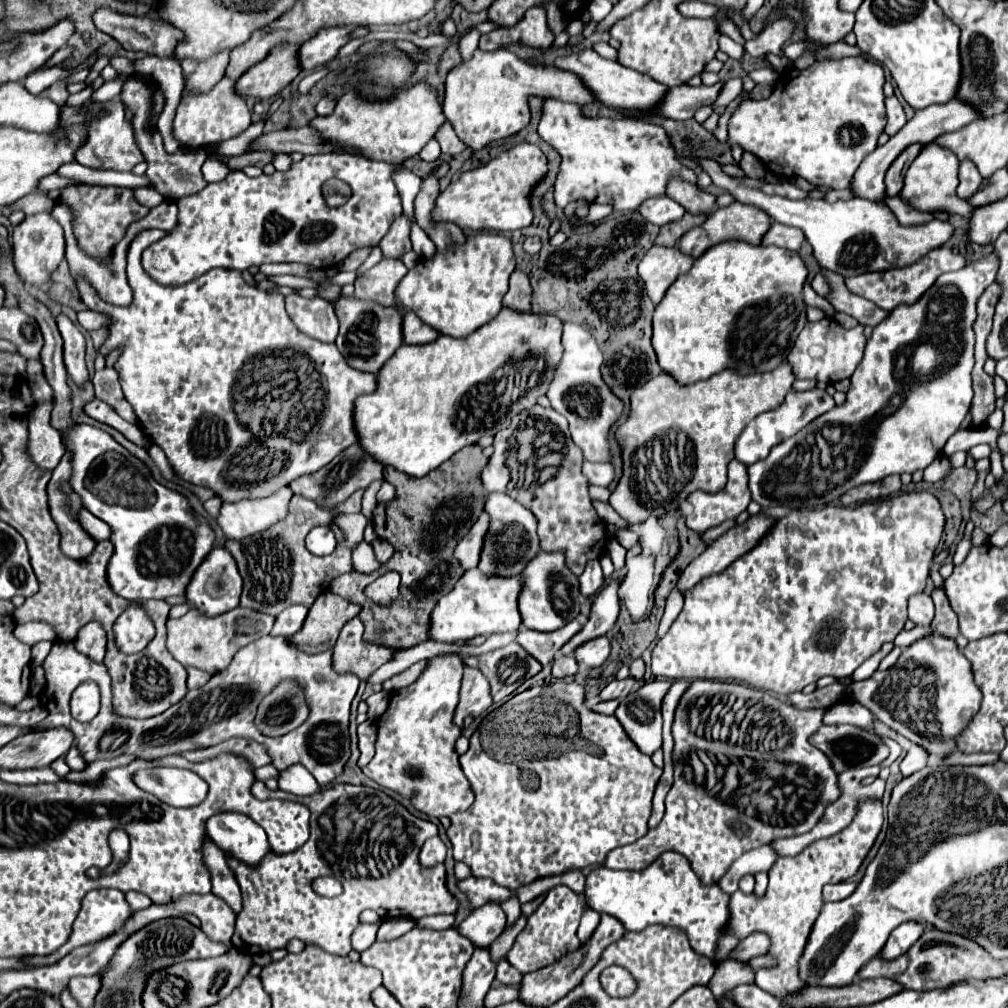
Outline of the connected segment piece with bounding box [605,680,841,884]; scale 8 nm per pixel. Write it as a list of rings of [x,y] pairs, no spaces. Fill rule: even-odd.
[[[691,682],[677,704],[671,728],[675,740],[675,782],[665,798],[663,820],[631,846],[611,850],[605,866],[611,870],[643,870],[659,854],[673,850],[691,862],[703,884],[717,884],[741,854],[775,838],[809,832],[823,816],[827,802],[835,802],[841,796],[829,760],[817,756],[817,748],[809,744],[809,736],[823,724],[823,714],[823,710],[799,710],[763,690],[735,682]],[[799,768],[809,770],[813,778],[801,780],[791,776],[789,770],[797,772]],[[743,782],[747,782],[749,790],[755,790],[753,782],[759,782],[767,792],[777,786],[795,786],[793,792],[783,792],[783,828],[765,824],[757,812],[749,814],[745,808],[739,808],[743,806]]]

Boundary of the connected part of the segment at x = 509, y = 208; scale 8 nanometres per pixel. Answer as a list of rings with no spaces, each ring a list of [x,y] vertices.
[[[517,142],[513,148],[503,150],[497,158],[485,166],[463,172],[459,180],[451,182],[449,188],[439,194],[433,210],[435,222],[457,222],[463,230],[493,230],[513,232],[533,222],[531,192],[547,176],[547,158],[539,146],[529,142]]]

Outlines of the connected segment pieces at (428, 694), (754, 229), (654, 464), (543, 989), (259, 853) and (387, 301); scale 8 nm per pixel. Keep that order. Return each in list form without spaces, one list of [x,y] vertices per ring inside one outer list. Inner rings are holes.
[[[439,656],[427,662],[417,682],[393,692],[389,708],[377,720],[379,728],[377,754],[363,768],[365,776],[375,780],[379,786],[389,788],[399,796],[411,800],[411,804],[429,818],[441,818],[441,816],[451,816],[455,812],[463,812],[473,804],[475,798],[469,780],[465,778],[461,764],[457,760],[459,754],[455,752],[455,740],[461,736],[461,728],[453,724],[453,712],[459,702],[461,676],[463,676],[463,660],[459,656]]]
[[[733,202],[727,208],[713,210],[701,226],[695,226],[693,230],[685,232],[683,238],[679,240],[679,250],[685,250],[685,254],[693,254],[693,258],[699,258],[707,248],[711,248],[713,244],[719,244],[723,240],[745,240],[749,244],[761,244],[761,240],[769,228],[771,228],[771,218],[767,212],[763,212],[761,208],[751,206],[751,204]]]
[[[783,362],[771,372],[753,374],[739,374],[733,368],[727,368],[707,380],[699,380],[687,386],[681,386],[669,374],[661,372],[657,378],[647,382],[647,386],[641,386],[633,392],[629,418],[617,430],[617,438],[623,446],[623,478],[611,494],[609,504],[633,526],[649,516],[677,510],[679,502],[685,500],[691,490],[719,490],[719,486],[723,486],[727,480],[727,464],[735,458],[733,444],[737,436],[743,432],[751,418],[779,406],[791,390],[793,382],[795,374],[789,362]]]
[[[601,914],[600,919],[601,922],[599,922],[599,926],[595,928],[593,936],[591,936],[585,944],[581,944],[575,952],[563,956],[563,958],[557,960],[555,964],[549,964],[547,968],[541,968],[541,970],[537,970],[537,972],[529,972],[529,974],[523,976],[521,990],[519,990],[519,998],[521,998],[525,1004],[527,1004],[527,1002],[535,1002],[535,1006],[551,1006],[553,1002],[557,1002],[559,998],[563,998],[563,996],[565,996],[569,990],[573,990],[573,988],[583,980],[583,976],[597,964],[597,960],[601,958],[601,952],[603,952],[609,944],[617,942],[617,940],[627,932],[623,926],[619,926],[619,920],[613,918],[613,916]]]
[[[215,814],[207,820],[207,834],[225,856],[247,866],[259,866],[269,852],[265,830],[243,814]]]
[[[383,258],[377,266],[363,272],[355,280],[355,298],[373,300],[383,306],[395,306],[395,288],[403,274],[407,274],[407,268],[401,260]]]

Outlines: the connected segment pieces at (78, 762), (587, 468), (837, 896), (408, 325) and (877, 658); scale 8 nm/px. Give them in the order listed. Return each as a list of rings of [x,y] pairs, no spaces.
[[[75,744],[69,748],[69,752],[67,752],[65,760],[67,760],[67,764],[71,766],[71,770],[83,770],[83,768],[87,766],[87,764],[83,762],[83,756],[81,756],[81,752],[77,750],[77,746],[75,746]]]
[[[587,462],[583,464],[583,474],[587,474],[589,482],[595,484],[595,486],[603,486],[607,488],[611,482],[613,482],[613,476],[615,476],[615,470],[611,464],[597,464],[597,462]]]
[[[841,882],[841,884],[827,884],[823,888],[823,900],[825,902],[835,902],[851,896],[851,892],[857,888],[855,882]]]
[[[411,310],[405,312],[405,318],[403,318],[403,342],[405,344],[427,344],[427,342],[433,342],[437,336],[439,332],[427,326],[425,322],[421,322],[419,316],[415,316]]]
[[[883,644],[883,648],[877,652],[877,654],[873,654],[871,658],[867,658],[865,662],[863,662],[863,666],[851,676],[855,682],[859,682],[859,680],[867,680],[867,678],[871,678],[873,674],[875,674],[875,670],[879,668],[879,662],[889,654],[893,650],[893,644]]]

